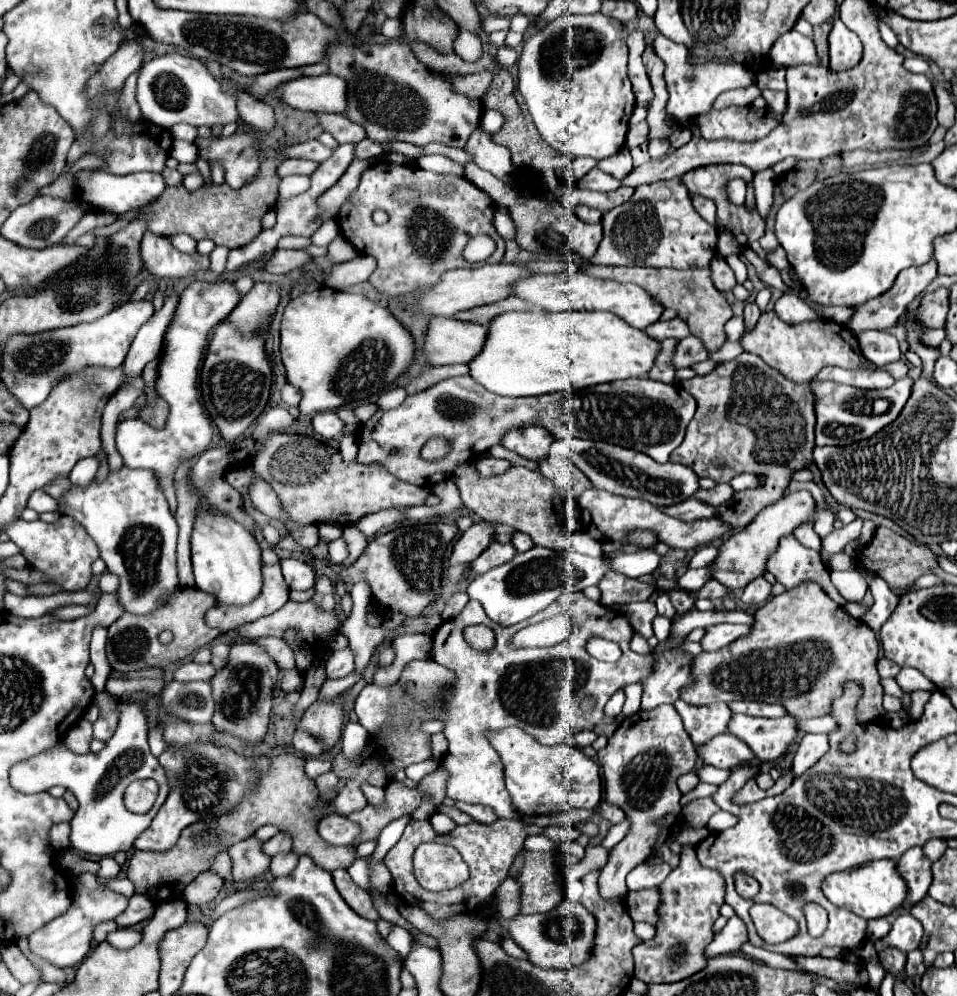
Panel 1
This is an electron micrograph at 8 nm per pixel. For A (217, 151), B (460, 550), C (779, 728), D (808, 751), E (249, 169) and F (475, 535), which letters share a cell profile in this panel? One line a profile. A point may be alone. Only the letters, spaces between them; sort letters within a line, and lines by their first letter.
A E
B F
C
D

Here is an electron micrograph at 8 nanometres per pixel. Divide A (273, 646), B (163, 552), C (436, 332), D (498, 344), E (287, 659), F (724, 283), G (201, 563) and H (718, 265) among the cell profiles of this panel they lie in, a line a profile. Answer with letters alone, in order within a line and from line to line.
A E
B
C
D
F H
G

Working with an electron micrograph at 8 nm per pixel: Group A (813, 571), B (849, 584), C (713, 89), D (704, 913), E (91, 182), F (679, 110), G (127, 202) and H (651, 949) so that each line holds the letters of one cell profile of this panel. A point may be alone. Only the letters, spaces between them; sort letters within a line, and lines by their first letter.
A
B
C F
D H
E G

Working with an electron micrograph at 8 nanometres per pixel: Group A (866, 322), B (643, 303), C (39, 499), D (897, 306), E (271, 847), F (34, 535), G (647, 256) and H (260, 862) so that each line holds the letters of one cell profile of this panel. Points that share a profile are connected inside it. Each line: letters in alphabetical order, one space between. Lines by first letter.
A D
B
C
E
F
G
H

